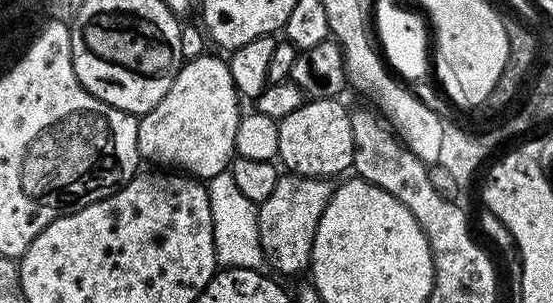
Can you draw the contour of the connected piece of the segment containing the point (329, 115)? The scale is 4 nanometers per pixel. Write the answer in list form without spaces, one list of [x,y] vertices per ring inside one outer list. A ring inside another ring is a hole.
[[[310,99],[295,113],[279,120],[279,149],[277,159],[286,172],[307,177],[329,179],[347,172],[353,165],[350,108],[336,99]]]

